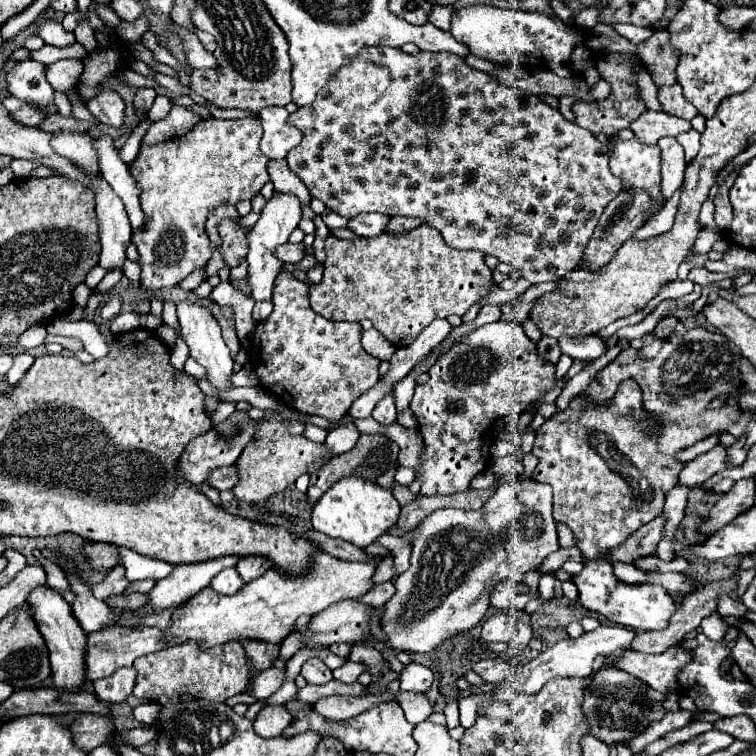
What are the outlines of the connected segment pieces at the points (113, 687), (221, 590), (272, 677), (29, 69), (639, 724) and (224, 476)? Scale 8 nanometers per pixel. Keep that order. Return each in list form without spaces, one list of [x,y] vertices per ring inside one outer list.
[[[123,667],[117,669],[113,675],[97,679],[93,683],[95,693],[101,701],[109,701],[109,703],[121,703],[125,701],[135,685],[135,669],[133,667]]]
[[[235,567],[231,569],[223,569],[219,575],[213,577],[211,581],[211,589],[217,593],[217,595],[233,595],[241,589],[241,577],[237,577],[235,573]]]
[[[285,667],[283,669],[267,669],[265,673],[259,673],[257,679],[253,679],[253,697],[257,699],[269,699],[287,679],[287,671]]]
[[[33,59],[21,61],[7,75],[7,83],[13,97],[35,103],[41,109],[45,109],[47,115],[51,115],[57,113],[57,109],[53,103],[53,87],[49,85],[45,73],[47,73],[47,65]]]
[[[611,667],[597,673],[597,685],[593,685],[589,693],[585,693],[585,715],[589,717],[591,735],[611,745],[619,741],[629,741],[645,731],[649,723],[659,721],[667,713],[663,703],[665,695],[661,691],[655,691],[645,681],[617,667]]]
[[[229,465],[229,467],[219,467],[219,469],[215,469],[215,471],[207,477],[207,481],[209,481],[215,489],[219,489],[219,491],[233,489],[233,487],[235,487],[235,483],[239,481],[237,467],[235,467],[235,465]]]

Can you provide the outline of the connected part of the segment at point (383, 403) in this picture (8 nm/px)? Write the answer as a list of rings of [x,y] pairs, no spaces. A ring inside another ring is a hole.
[[[389,393],[387,397],[383,397],[377,407],[373,409],[373,415],[371,415],[377,423],[381,425],[391,425],[395,423],[397,419],[397,411],[395,411],[395,403],[393,403],[393,393]]]

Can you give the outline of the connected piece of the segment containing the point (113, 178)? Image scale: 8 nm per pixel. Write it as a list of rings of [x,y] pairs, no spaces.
[[[113,137],[95,139],[95,151],[99,159],[99,177],[111,185],[111,189],[123,199],[125,211],[129,215],[133,231],[139,231],[145,225],[145,213],[139,205],[141,189],[133,175],[129,173],[129,165],[121,161],[119,149],[113,145]]]

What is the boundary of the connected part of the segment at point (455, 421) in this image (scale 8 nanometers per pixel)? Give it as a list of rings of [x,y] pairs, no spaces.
[[[495,321],[483,327],[473,329],[447,353],[443,353],[437,363],[427,371],[429,381],[415,387],[411,401],[411,411],[419,421],[419,433],[425,441],[423,465],[419,469],[421,477],[421,495],[451,495],[469,489],[469,483],[475,475],[487,469],[489,447],[491,447],[491,429],[493,421],[507,415],[517,415],[527,409],[527,405],[543,391],[555,387],[555,367],[545,363],[537,355],[535,343],[525,335],[519,323]]]

